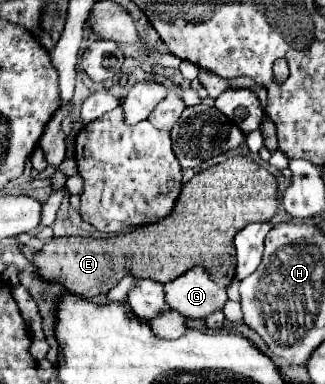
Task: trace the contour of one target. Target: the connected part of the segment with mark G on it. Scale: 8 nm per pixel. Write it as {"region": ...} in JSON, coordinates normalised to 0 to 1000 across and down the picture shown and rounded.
{"region":[[[597,695],[548,727],[505,742],[511,789],[523,805],[566,826],[640,826],[665,805],[683,805],[702,784],[695,753],[671,747],[628,695]]]}

